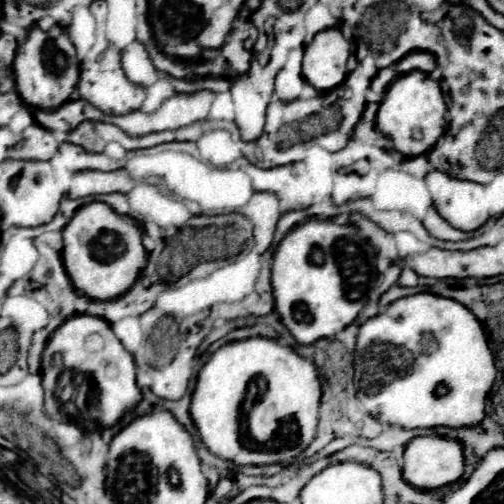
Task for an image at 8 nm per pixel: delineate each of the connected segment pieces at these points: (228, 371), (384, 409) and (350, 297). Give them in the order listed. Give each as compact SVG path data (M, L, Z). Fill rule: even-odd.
M253 336L253 338L245 338L245 340L233 340L211 354L211 358L205 362L205 366L199 370L199 376L197 376L197 384L195 384L195 390L191 396L191 418L199 430L203 444L209 448L209 452L217 454L219 458L231 460L235 464L275 464L275 462L285 464L285 462L293 460L297 454L301 454L315 438L317 418L319 418L319 400L321 400L321 382L319 382L317 366L313 360L299 356L291 346L281 346L273 338Z
M427 292L399 298L361 324L357 334L357 398L383 424L401 428L475 426L485 416L485 396L495 374L481 322L451 298Z
M311 218L295 226L279 242L273 256L273 276L271 276L275 310L299 344L313 344L319 338L335 336L357 318L357 314L367 304L369 290L373 288L373 282L377 278L375 262L377 262L375 250L365 238L359 236L359 230L353 224L335 224L331 220Z

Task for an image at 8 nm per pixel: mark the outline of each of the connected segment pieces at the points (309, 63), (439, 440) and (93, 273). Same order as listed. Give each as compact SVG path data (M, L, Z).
M327 28L305 46L303 76L317 90L325 92L339 86L347 76L347 58L351 42L339 28Z
M417 436L405 446L403 478L419 490L435 490L439 486L451 484L461 478L463 470L463 448L457 440L447 440L443 436Z
M91 202L91 204L79 208L75 212L75 216L71 218L71 222L63 228L63 264L65 264L69 278L73 280L75 288L83 290L89 298L93 298L93 300L117 298L133 286L133 282L139 276L139 270L147 264L147 252L141 244L141 230L133 218L117 214L105 202Z

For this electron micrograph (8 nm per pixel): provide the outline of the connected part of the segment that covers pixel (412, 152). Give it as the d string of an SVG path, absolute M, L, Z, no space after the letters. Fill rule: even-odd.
M425 72L401 74L385 92L385 98L377 112L377 130L381 130L391 142L393 148L403 156L419 156L429 152L439 136L445 132L445 100L439 88L439 82Z

